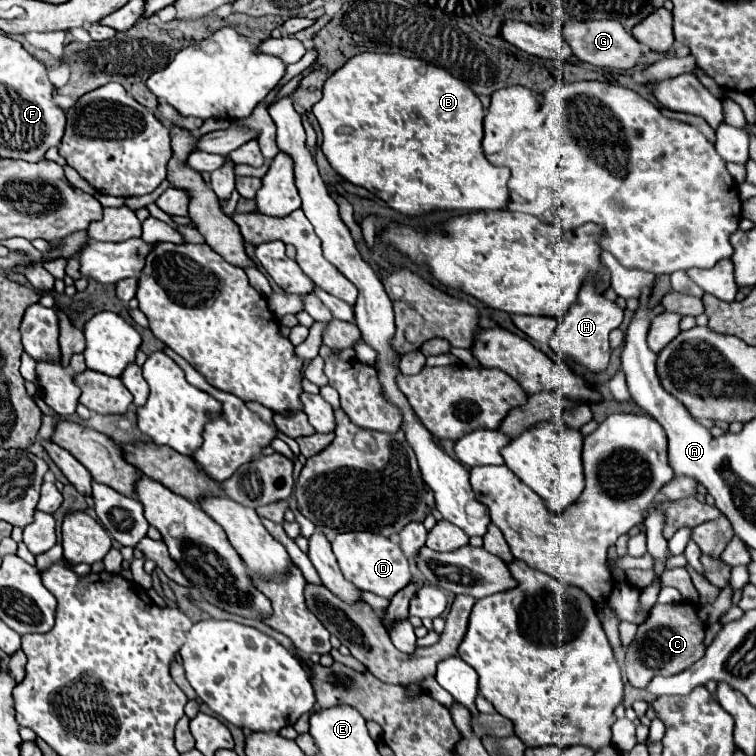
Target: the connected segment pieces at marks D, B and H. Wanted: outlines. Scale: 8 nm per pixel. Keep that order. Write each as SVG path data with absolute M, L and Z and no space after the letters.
M370 531L342 533L332 541L332 551L338 559L342 575L360 591L370 591L374 595L392 599L400 589L404 589L412 581L406 557L402 557L402 551L392 539L386 539L382 535Z
M360 53L358 57L352 57L342 69L338 69L338 73L330 75L322 91L324 91L322 101L318 101L318 105L314 105L314 115L316 115L316 119L322 127L322 135L324 135L322 151L328 159L328 163L332 165L332 169L338 175L342 175L346 181L368 189L378 199L382 199L390 209L394 209L402 215L408 215L408 217L420 217L420 215L428 215L432 211L498 211L498 209L506 209L508 199L510 199L510 193L506 187L506 183L510 179L510 169L496 167L496 165L488 163L488 159L484 157L484 151L482 151L484 109L482 109L482 103L472 93L470 87L462 85L462 81L458 81L456 77L446 73L446 69L434 67L420 59L410 59L404 55Z
M584 285L578 295L578 303L566 313L566 317L560 321L558 329L554 331L550 339L550 347L564 357L570 357L572 361L584 365L592 373L604 373L608 369L610 361L610 345L608 345L608 335L612 329L620 327L622 323L622 309L608 301L604 295L598 295L594 285Z

